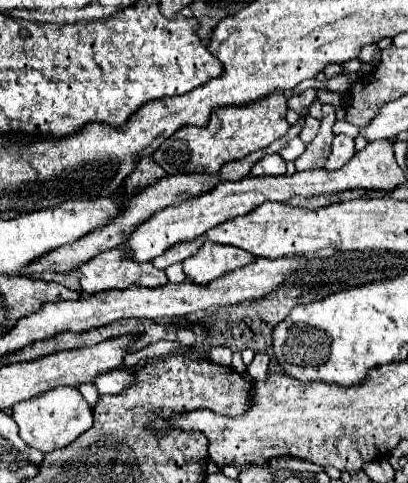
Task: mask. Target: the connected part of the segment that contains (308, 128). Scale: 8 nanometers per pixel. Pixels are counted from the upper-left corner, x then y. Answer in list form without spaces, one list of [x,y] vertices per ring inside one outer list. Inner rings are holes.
[[[307,116],[307,118],[305,118],[305,124],[303,124],[303,130],[301,130],[301,134],[299,134],[299,138],[301,138],[305,144],[309,144],[311,138],[317,134],[319,126],[321,126],[321,122],[319,122],[317,118]]]

